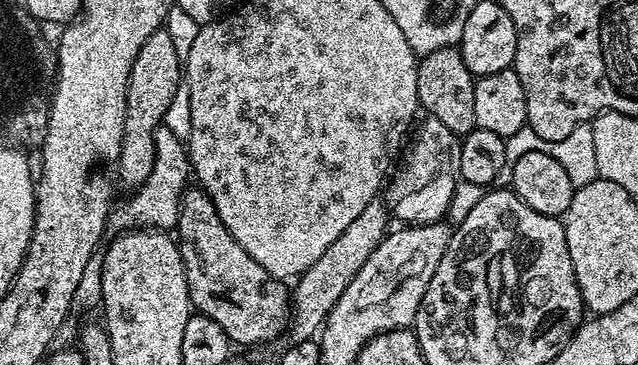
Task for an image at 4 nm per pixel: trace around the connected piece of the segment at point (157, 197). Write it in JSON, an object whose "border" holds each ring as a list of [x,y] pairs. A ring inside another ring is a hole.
{"border":[[[160,125],[155,133],[155,163],[143,186],[134,191],[127,210],[136,227],[154,228],[164,232],[178,227],[179,207],[183,205],[183,192],[192,181],[191,156],[187,153],[184,139],[173,136],[169,128]]]}

